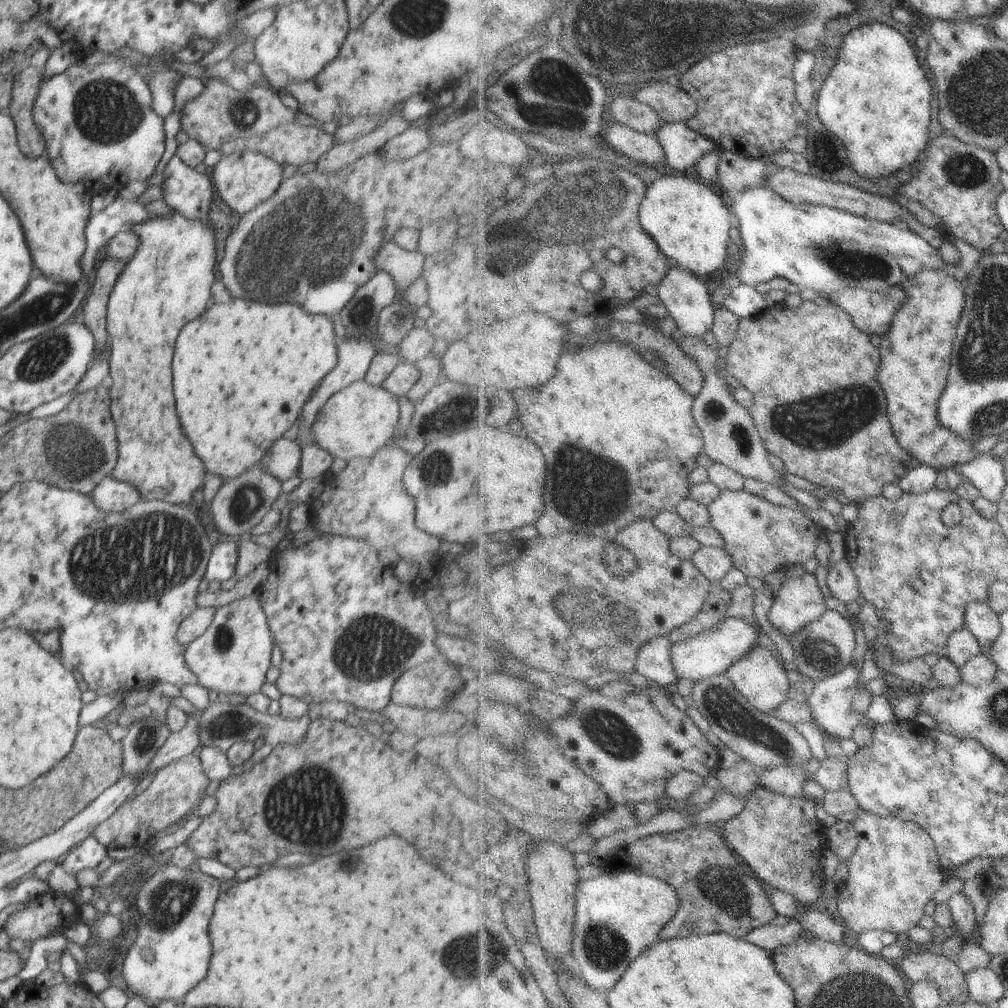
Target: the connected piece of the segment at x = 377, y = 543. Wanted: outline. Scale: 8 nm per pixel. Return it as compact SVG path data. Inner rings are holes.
M386 444L368 460L349 460L340 476L324 480L323 492L311 500L312 524L320 528L320 534L335 533L367 541L378 554L392 548L402 560L416 563L419 572L424 570L424 552L438 552L446 545L416 526L415 500L403 486L403 472L412 459L407 451Z

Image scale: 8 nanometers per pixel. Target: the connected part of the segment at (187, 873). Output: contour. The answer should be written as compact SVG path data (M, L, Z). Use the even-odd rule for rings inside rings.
M162 864L159 874L149 877L136 895L134 904L141 912L137 939L127 950L122 964L124 982L134 995L152 1006L162 1000L184 998L207 975L212 954L209 926L220 881L202 871Z

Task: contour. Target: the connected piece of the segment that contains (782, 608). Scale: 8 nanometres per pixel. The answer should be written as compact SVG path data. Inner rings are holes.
M817 572L790 577L776 592L769 619L792 642L798 633L828 612L828 594L821 587Z

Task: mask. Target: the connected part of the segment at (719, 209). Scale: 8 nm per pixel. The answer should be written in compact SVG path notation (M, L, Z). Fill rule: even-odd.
M669 172L649 189L640 218L644 228L658 241L660 248L694 274L710 276L729 265L728 246L736 223L727 196L718 186L689 180L684 174Z

